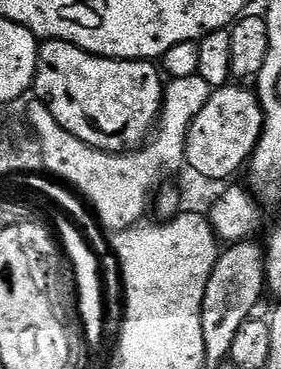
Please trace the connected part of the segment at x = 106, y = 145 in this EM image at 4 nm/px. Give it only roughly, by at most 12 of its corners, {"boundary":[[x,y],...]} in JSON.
{"boundary":[[42,41],[32,93],[76,139],[141,150],[154,61]]}

